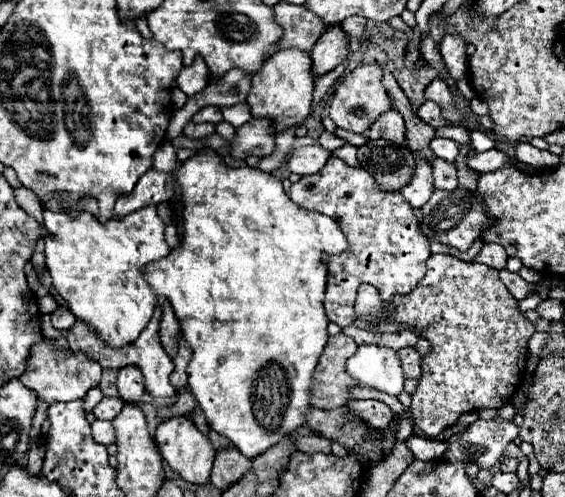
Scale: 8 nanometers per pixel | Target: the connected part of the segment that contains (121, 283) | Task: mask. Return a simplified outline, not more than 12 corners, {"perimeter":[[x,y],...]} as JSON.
{"perimeter":[[154,205],[98,223],[44,213],[66,307],[120,349],[170,253]]}

